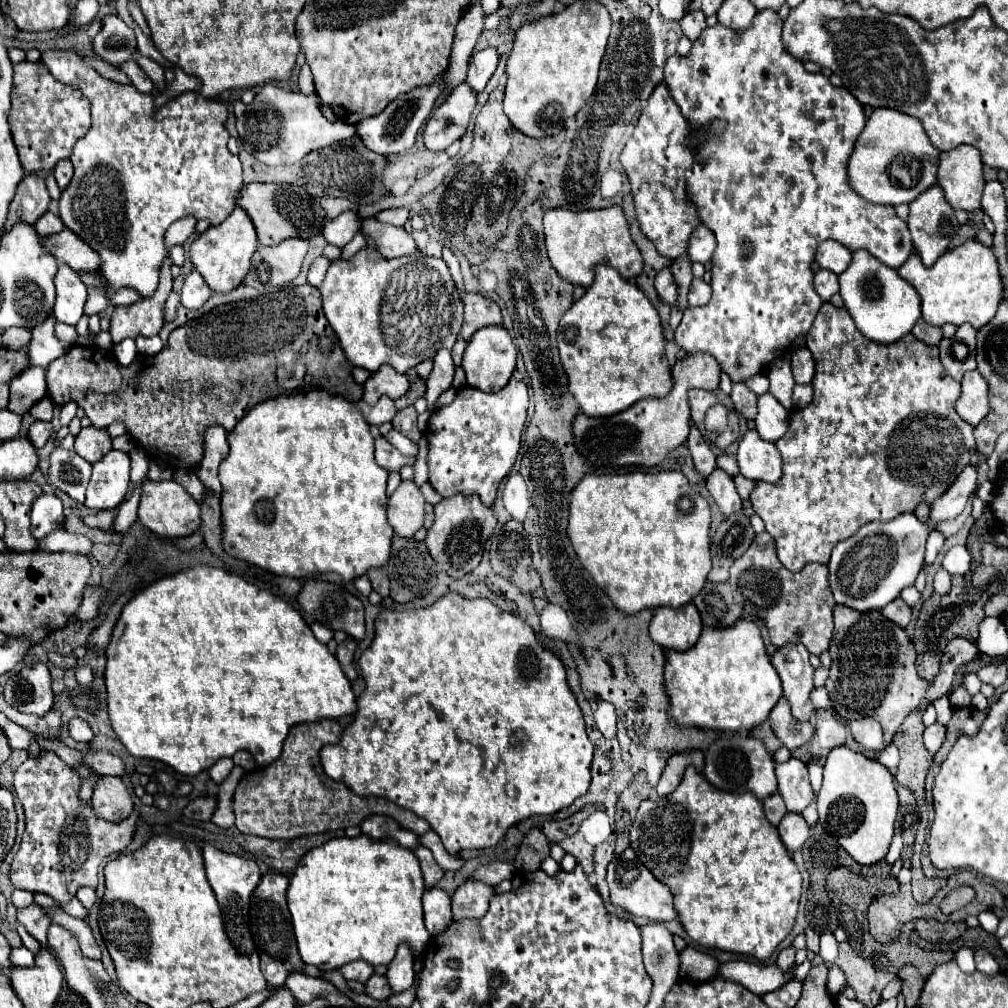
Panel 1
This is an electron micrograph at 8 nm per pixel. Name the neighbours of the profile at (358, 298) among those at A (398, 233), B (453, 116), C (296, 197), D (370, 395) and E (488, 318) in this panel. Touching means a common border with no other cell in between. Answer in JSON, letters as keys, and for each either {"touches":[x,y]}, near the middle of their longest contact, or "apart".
{"A":{"touches":[389,257]},"B":"apart","C":"apart","D":{"touches":[393,366]},"E":{"touches":[462,317]}}

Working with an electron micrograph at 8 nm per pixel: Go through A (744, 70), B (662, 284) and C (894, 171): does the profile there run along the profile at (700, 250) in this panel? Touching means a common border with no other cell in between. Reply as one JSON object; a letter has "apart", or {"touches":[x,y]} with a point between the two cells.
{"A":{"touches":[713,236]},"B":"apart","C":"apart"}

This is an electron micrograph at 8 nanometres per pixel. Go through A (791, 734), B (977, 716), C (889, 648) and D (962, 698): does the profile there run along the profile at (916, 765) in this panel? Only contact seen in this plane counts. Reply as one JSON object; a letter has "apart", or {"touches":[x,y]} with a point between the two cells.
{"A":"apart","B":{"touches":[929,767]},"C":{"touches":[903,721]},"D":"apart"}

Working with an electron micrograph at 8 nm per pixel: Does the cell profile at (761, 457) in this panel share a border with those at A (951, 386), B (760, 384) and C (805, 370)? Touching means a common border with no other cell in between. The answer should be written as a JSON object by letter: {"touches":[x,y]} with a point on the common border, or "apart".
{"A":{"touches":[782,467]},"B":"apart","C":"apart"}

